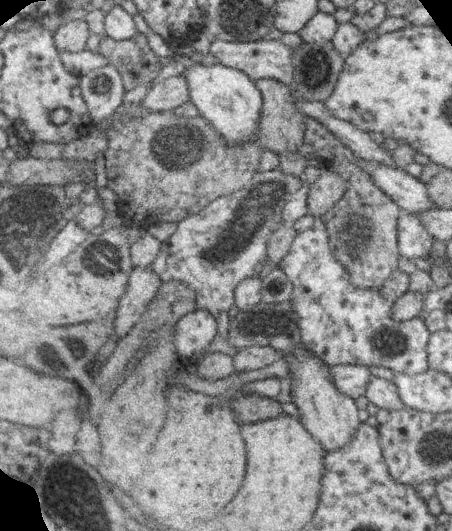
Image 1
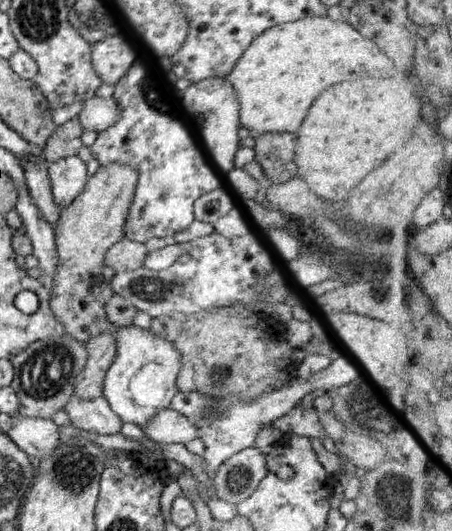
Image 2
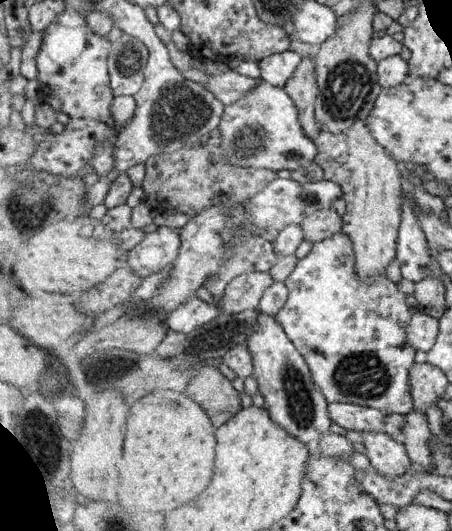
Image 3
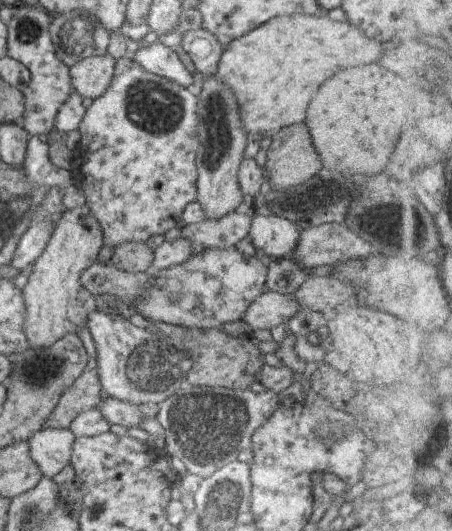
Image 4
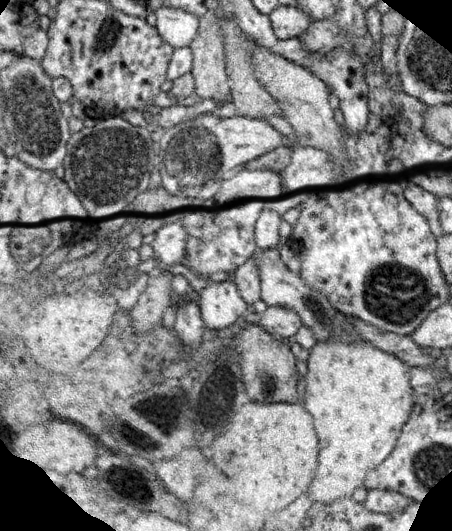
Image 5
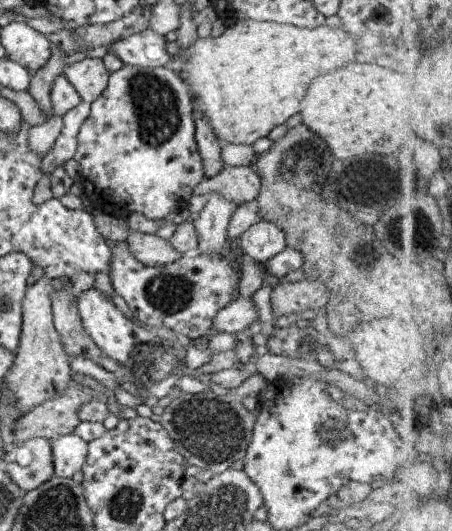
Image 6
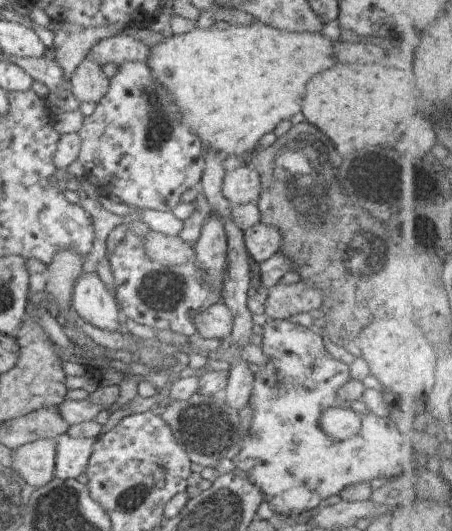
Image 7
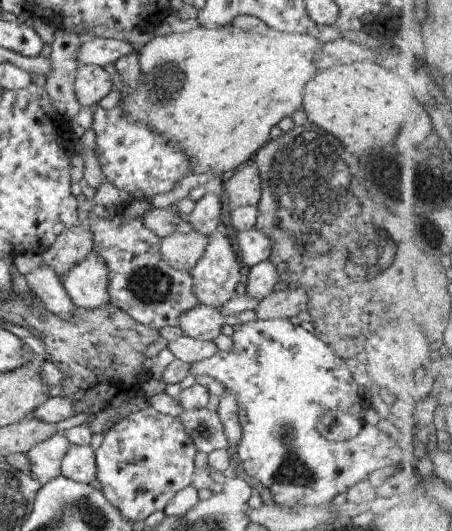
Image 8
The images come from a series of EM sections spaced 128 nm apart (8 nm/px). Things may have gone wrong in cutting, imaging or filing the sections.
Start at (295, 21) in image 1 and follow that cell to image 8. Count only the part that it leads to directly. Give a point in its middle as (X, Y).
(79, 464)

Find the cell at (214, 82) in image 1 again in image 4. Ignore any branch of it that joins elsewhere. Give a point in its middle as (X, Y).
(136, 366)

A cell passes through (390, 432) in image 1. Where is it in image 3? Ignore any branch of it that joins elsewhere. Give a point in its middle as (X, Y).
(398, 490)

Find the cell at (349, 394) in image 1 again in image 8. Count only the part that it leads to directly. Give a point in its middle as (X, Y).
(98, 52)

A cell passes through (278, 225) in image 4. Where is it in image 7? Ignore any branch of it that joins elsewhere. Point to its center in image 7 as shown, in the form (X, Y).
(263, 242)

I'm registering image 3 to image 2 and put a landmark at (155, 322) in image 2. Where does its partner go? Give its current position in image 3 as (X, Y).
(273, 170)

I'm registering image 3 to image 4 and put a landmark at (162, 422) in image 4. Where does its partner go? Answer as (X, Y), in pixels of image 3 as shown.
(217, 97)

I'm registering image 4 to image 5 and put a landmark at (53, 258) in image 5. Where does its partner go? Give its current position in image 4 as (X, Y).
(329, 402)

